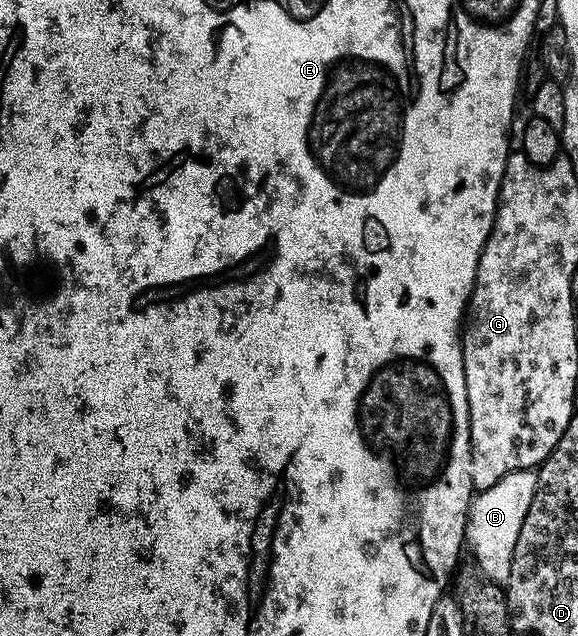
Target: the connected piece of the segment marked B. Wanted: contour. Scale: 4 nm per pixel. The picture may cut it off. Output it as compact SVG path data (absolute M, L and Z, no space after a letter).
M518 470L509 472L493 488L478 491L471 499L471 509L467 512L466 545L471 546L474 565L491 582L505 584L509 580L509 568L513 564L513 548L517 548L517 532L521 532L521 524L525 524L525 512L529 512L529 504L533 504L533 496L537 488L538 473L535 470Z

